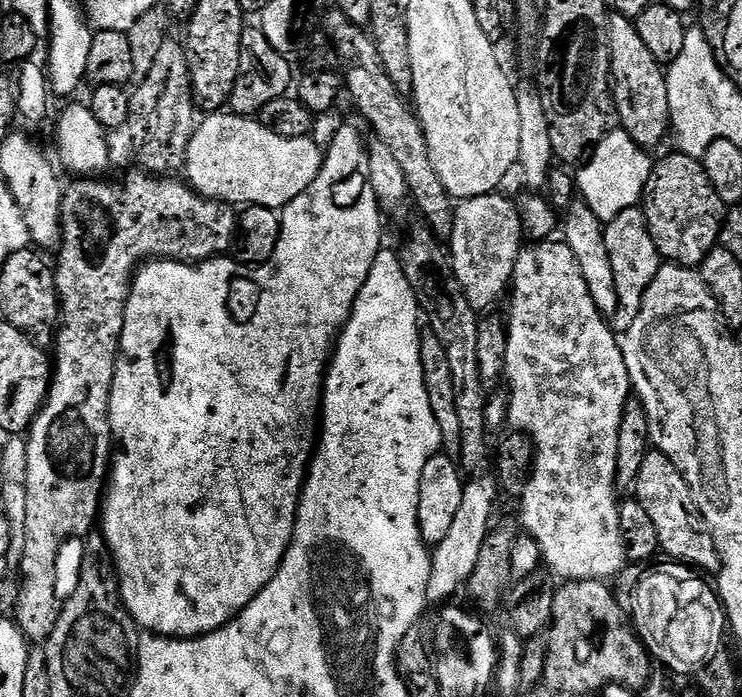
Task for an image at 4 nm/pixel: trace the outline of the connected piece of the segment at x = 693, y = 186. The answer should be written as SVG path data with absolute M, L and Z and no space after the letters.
M677 151L671 155L653 163L652 173L644 187L642 211L650 238L654 238L661 257L673 264L681 264L683 268L696 270L717 247L726 205L715 192L699 159Z

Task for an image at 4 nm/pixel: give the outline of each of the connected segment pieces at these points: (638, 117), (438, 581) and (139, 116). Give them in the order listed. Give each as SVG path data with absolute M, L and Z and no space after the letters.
M619 14L608 18L608 54L612 58L610 87L612 100L616 104L618 124L635 144L652 150L669 135L669 118L665 73L661 61L646 50L646 42L638 38L638 30L631 19Z
M480 474L471 477L465 483L462 503L458 506L457 515L454 517L453 525L450 526L450 531L446 533L446 538L442 538L440 544L431 549L432 569L430 570L430 582L428 583L429 601L451 601L448 599L469 580L474 568L476 568L480 550L482 550L490 531L490 518L497 500L496 482L491 475Z
M168 38L162 42L148 76L129 95L126 122L107 133L109 160L113 167L134 158L135 165L149 175L166 176L183 169L189 140L198 123L198 107L194 103L189 66L185 63L185 47L180 40Z

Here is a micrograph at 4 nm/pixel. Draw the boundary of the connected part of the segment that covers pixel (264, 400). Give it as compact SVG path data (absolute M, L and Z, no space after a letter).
M340 128L332 145L323 153L320 172L314 182L310 182L305 192L298 194L298 198L283 208L278 250L265 264L245 266L227 255L197 262L156 258L137 271L132 290L128 293L120 353L116 356L114 382L110 390L108 421L114 451L110 457L106 491L102 496L102 535L116 563L124 608L132 616L137 629L154 636L181 640L217 632L238 616L242 609L250 606L250 602L262 594L262 590L279 570L292 541L300 490L304 486L310 453L314 448L311 439L308 441L306 437L300 436L304 432L304 419L312 407L312 411L317 407L336 338L350 318L354 302L370 274L370 266L374 266L374 258L380 253L380 216L380 202L368 180L365 137L362 138L356 128Z

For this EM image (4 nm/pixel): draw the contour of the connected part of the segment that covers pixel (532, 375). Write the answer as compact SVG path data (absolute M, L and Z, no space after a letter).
M549 238L543 242L532 242L527 246L521 247L520 253L517 255L517 260L515 266L513 266L513 274L510 283L510 294L512 292L512 305L509 306L508 312L506 311L506 327L508 329L508 337L506 338L506 358L504 359L504 374L503 379L508 380L508 394L506 393L506 401L507 401L507 419L506 424L509 429L515 430L517 433L524 433L528 437L528 439L532 442L532 447L535 449L535 455L532 457L532 467L531 467L531 475L528 478L528 484L525 486L524 493L520 495L518 499L518 506L520 506L520 514L518 513L519 523L522 525L523 531L527 533L529 537L532 537L534 542L540 548L540 555L542 557L543 563L545 565L549 564L551 571L555 573L557 576L560 575L559 578L561 581L567 582L569 580L602 580L607 581L609 579L608 576L612 576L612 578L619 577L620 572L626 566L626 555L625 555L625 547L623 544L622 538L622 530L619 529L619 512L620 512L620 504L618 503L618 495L615 488L615 470L618 464L618 430L619 426L622 423L622 418L624 414L624 408L628 404L630 399L630 393L632 392L632 383L628 380L628 371L626 370L626 362L624 361L621 345L616 342L617 333L613 331L613 329L608 326L605 322L605 317L601 315L598 307L595 306L595 302L593 298L590 296L590 290L587 289L586 280L584 280L582 276L581 270L579 270L578 262L575 260L574 254L571 253L570 246L568 246L565 242L558 242L555 244L555 239Z

